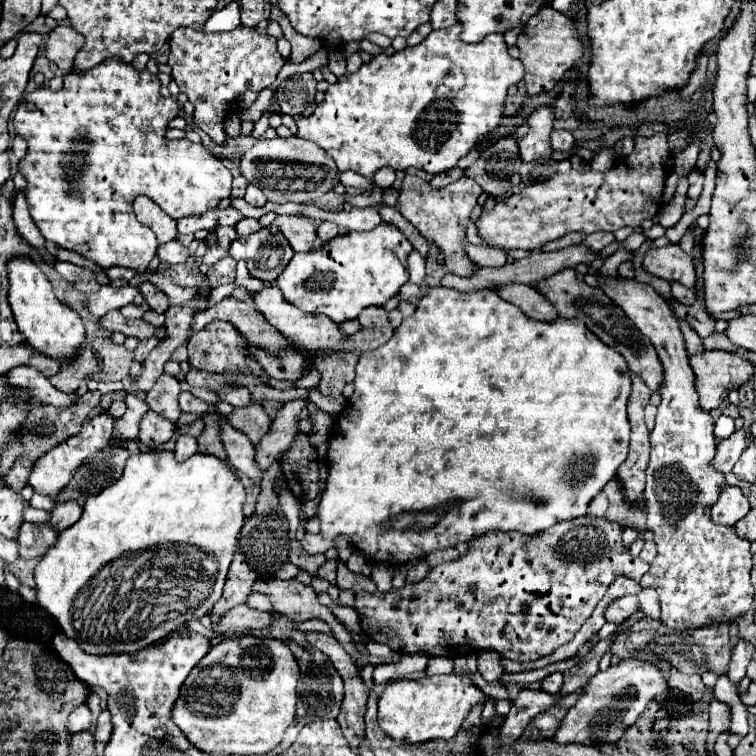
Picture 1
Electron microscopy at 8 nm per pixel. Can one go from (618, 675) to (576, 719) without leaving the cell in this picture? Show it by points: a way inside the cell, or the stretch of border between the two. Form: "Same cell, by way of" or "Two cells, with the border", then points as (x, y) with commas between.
Same cell, by way of (605, 682)

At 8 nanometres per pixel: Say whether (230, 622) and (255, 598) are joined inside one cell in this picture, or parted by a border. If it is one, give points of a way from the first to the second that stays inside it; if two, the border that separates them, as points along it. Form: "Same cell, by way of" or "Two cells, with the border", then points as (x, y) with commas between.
Two cells, with the border (246, 603), (250, 607), (253, 607), (254, 609), (273, 612)

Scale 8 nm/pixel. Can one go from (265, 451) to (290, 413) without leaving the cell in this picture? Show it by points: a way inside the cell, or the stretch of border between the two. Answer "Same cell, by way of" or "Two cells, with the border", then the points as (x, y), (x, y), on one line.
Same cell, by way of (283, 435)

